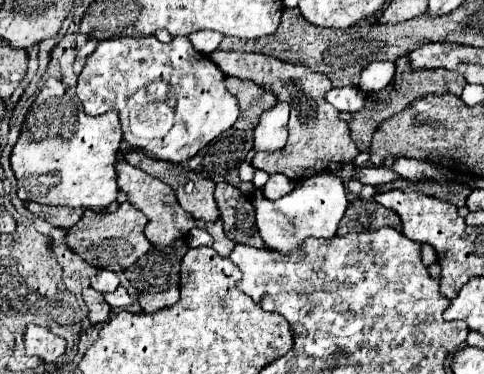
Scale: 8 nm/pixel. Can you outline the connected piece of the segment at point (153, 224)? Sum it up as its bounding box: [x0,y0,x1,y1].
[114,151,234,257]

